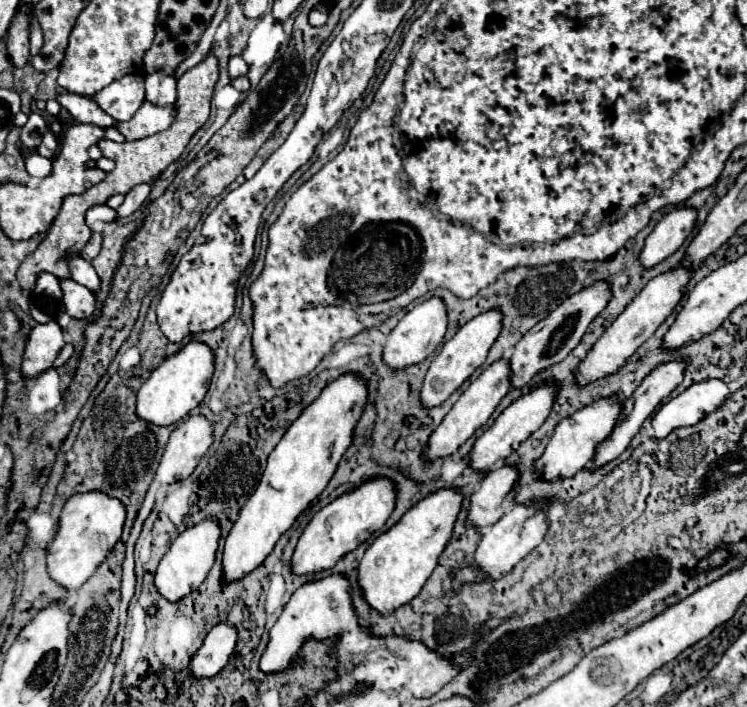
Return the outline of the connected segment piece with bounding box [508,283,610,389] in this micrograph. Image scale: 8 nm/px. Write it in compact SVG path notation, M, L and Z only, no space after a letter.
M594 283L592 287L586 287L584 291L568 297L560 307L556 307L546 319L536 323L516 345L510 355L510 387L512 389L522 389L528 385L540 371L548 369L554 363L560 363L566 359L566 355L580 343L584 337L588 325L600 311L608 305L608 295L610 289L606 283Z

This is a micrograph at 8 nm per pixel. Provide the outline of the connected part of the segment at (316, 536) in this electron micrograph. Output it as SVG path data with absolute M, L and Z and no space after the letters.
M372 479L364 485L356 487L354 491L338 497L324 509L320 509L304 533L298 539L298 545L294 549L290 569L294 575L310 575L310 573L322 573L332 569L346 553L354 551L358 545L362 545L372 533L380 531L384 527L386 519L392 513L396 501L394 483L390 479Z

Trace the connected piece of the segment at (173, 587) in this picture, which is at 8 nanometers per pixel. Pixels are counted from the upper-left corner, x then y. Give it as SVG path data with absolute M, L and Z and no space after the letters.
M206 519L200 525L190 527L184 533L180 533L174 539L174 543L170 545L168 553L162 557L162 561L154 573L154 585L156 585L158 593L164 599L168 599L170 603L176 603L182 597L196 591L200 587L200 583L206 579L210 567L214 565L218 539L220 539L220 525L214 519Z

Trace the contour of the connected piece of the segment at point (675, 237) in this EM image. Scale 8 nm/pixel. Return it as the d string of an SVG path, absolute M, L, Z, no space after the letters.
M674 209L662 217L654 231L646 237L646 243L638 255L638 261L644 269L656 267L668 255L672 255L684 239L690 235L696 223L696 209Z

